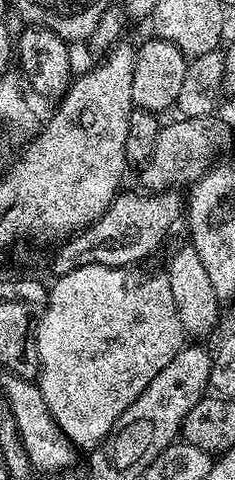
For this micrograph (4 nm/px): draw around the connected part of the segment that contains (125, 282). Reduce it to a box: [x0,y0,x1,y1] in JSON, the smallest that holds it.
[36,265,186,451]

